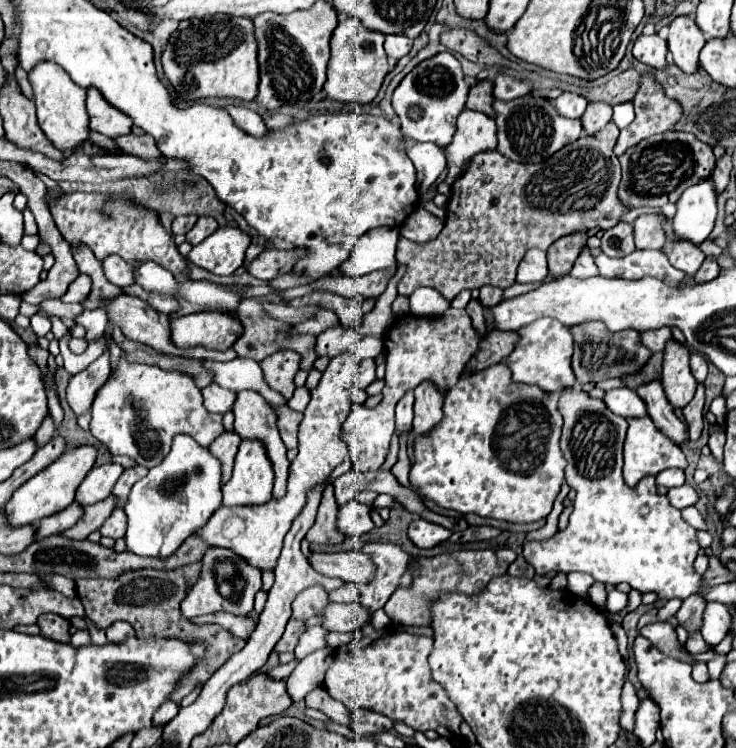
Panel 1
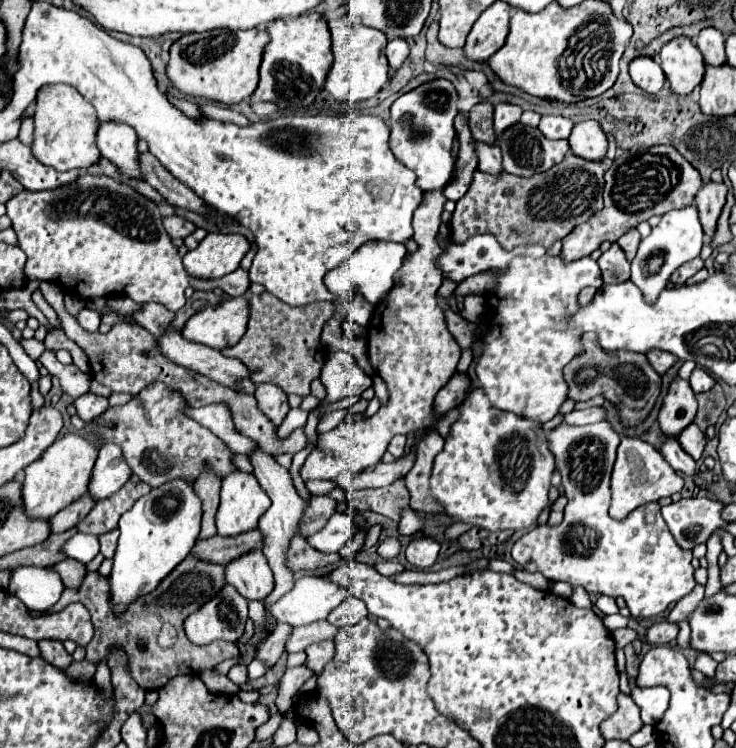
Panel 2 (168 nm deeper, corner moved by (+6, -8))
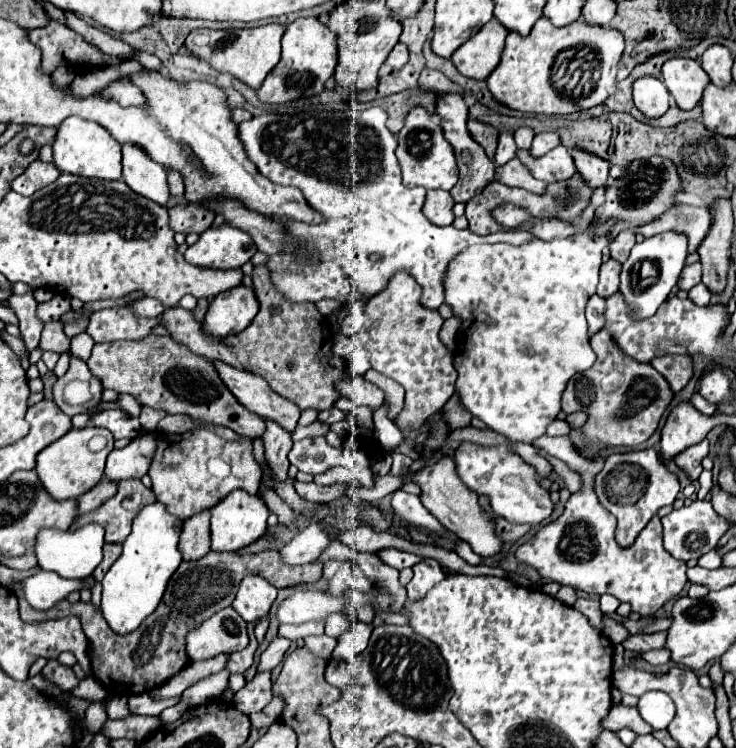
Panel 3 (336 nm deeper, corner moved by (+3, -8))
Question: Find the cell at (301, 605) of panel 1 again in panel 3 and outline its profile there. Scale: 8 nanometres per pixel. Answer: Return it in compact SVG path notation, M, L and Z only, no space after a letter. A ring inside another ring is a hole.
M255 674L255 678L251 682L245 684L243 690L239 690L233 696L233 704L241 714L253 714L253 712L261 712L269 702L271 702L273 694L271 694L271 674Z

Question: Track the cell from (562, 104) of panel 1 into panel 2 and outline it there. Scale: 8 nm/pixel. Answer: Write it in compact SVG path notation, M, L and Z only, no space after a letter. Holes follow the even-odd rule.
M542 116L540 124L538 124L542 134L546 138L552 138L552 140L568 138L572 132L572 126L574 126L574 122L566 116Z

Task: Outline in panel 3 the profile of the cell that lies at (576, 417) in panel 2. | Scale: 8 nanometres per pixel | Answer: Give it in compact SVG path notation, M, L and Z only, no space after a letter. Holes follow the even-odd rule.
M555 420L551 422L551 426L547 426L547 436L567 436L571 432L569 424L565 420Z

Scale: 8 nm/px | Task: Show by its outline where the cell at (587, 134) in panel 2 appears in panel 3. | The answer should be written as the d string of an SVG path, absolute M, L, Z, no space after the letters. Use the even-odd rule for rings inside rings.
M571 150L571 156L575 160L577 172L581 174L581 178L587 182L587 186L595 188L605 188L607 180L609 180L609 166L605 160L595 158L593 154L587 154L583 150Z

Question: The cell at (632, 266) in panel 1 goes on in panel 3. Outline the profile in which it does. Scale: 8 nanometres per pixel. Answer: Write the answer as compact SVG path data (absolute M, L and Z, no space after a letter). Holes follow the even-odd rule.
M577 234L571 238L553 238L553 240L531 240L521 246L513 244L479 244L479 246L469 246L467 250L459 252L449 264L447 264L447 274L445 274L445 304L451 306L453 316L461 320L459 326L459 342L457 350L453 354L453 366L457 370L457 380L455 380L455 394L461 400L461 406L471 412L471 416L483 420L489 430L507 436L509 440L515 442L531 442L533 438L539 438L545 434L545 428L557 418L561 412L561 394L567 386L567 382L577 374L593 366L595 362L595 352L589 346L589 336L587 336L587 322L585 322L585 304L587 300L595 294L597 280L599 280L599 266L601 266L601 248L607 246L605 240L593 240L589 234Z

